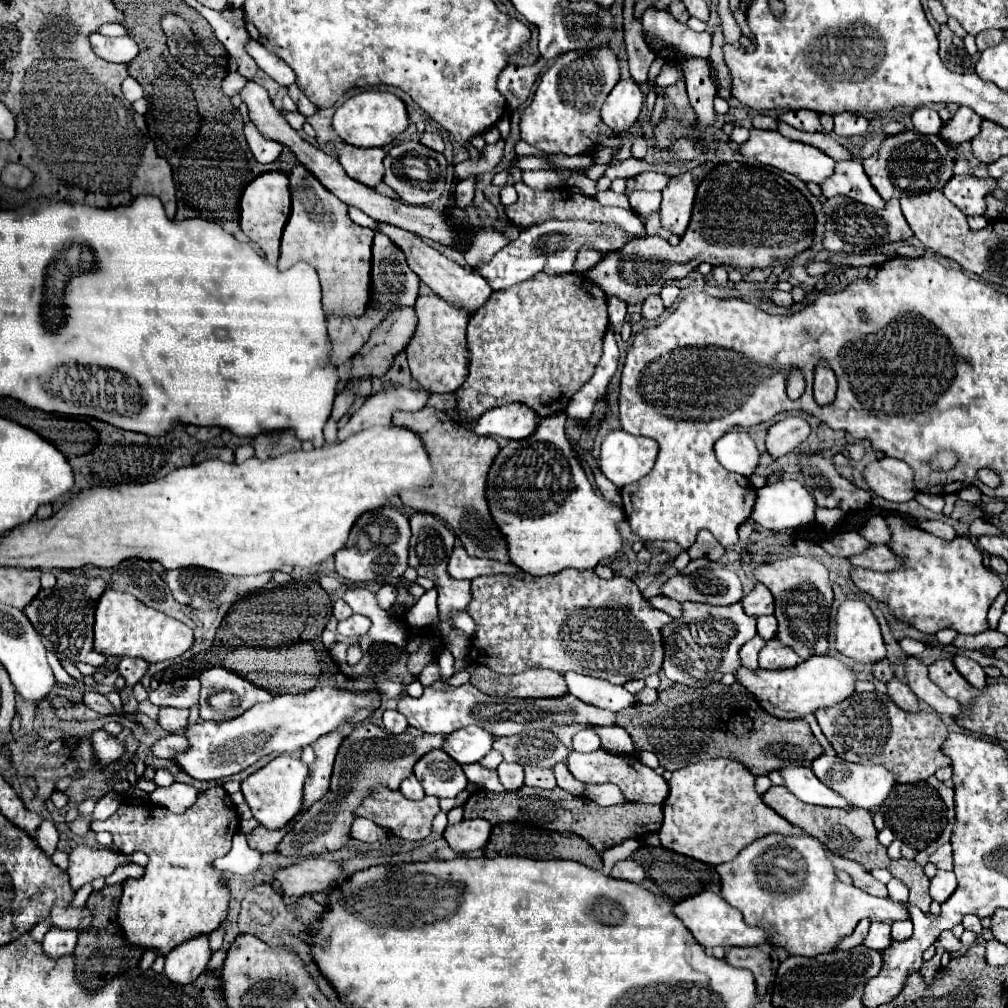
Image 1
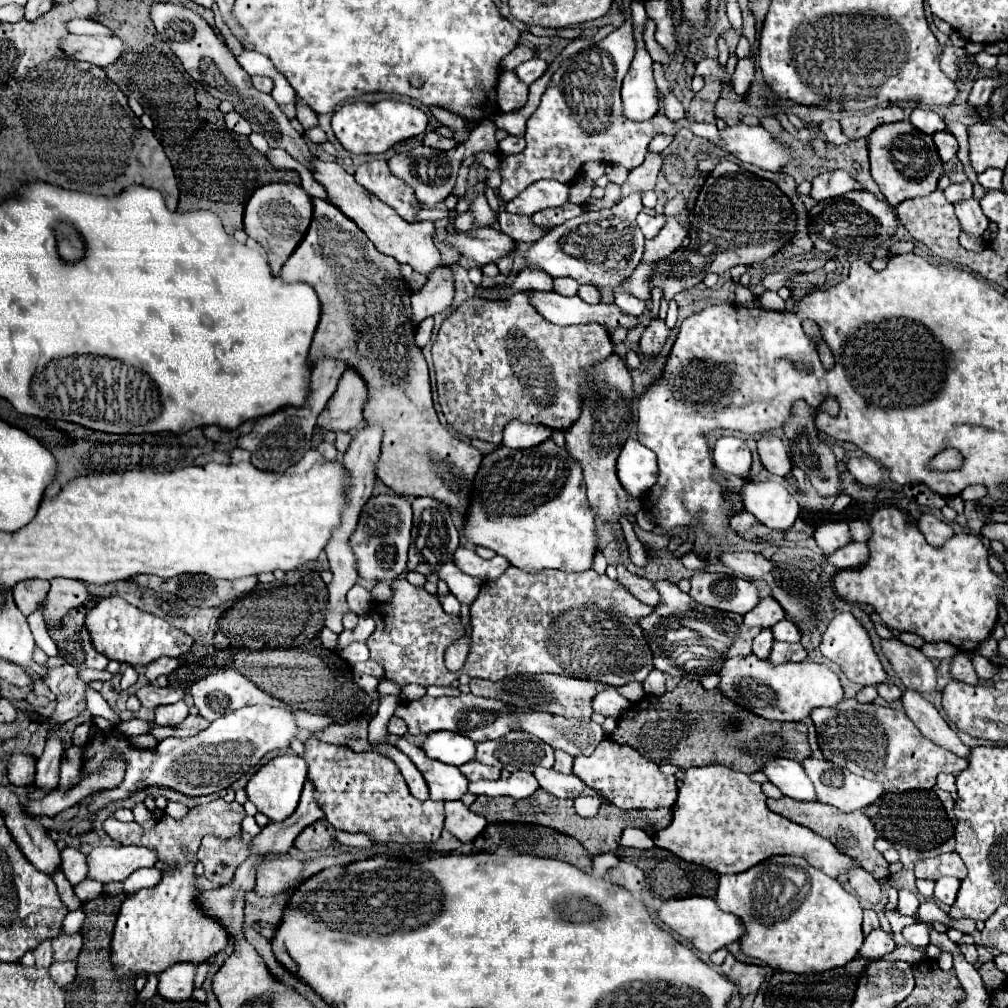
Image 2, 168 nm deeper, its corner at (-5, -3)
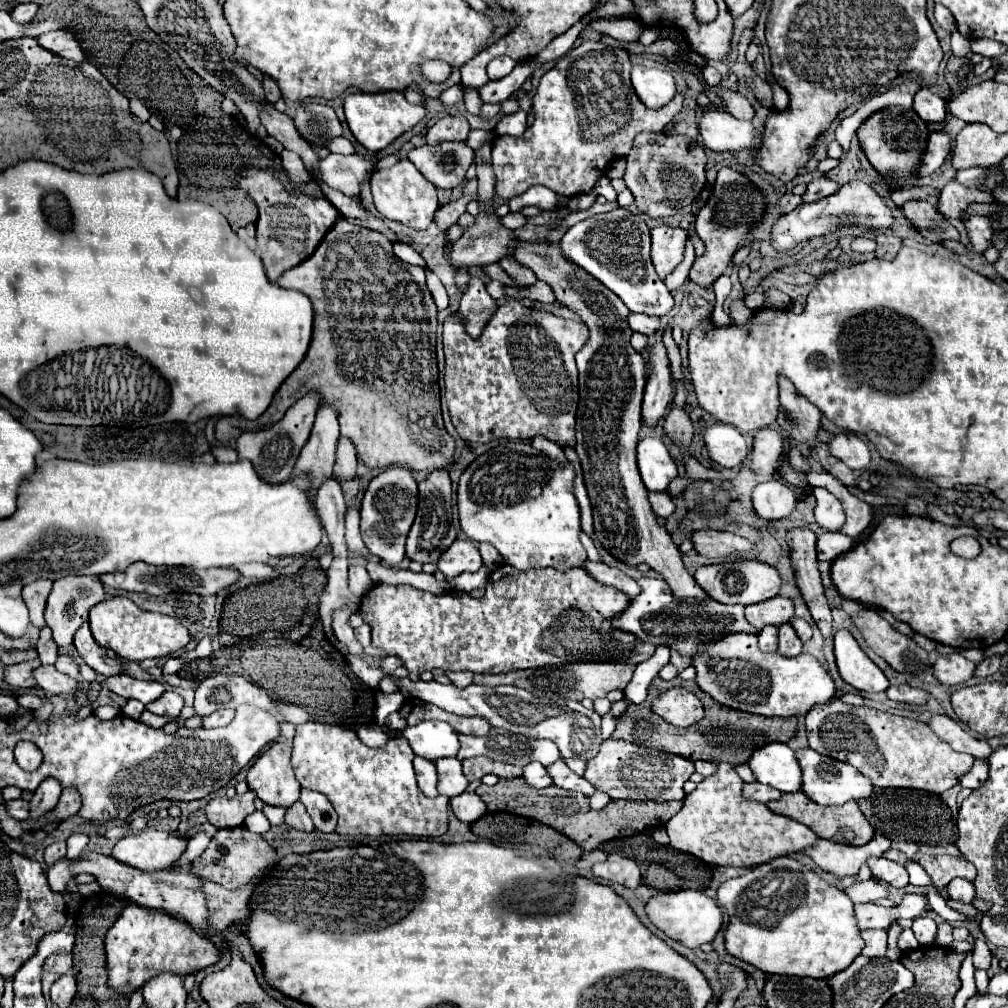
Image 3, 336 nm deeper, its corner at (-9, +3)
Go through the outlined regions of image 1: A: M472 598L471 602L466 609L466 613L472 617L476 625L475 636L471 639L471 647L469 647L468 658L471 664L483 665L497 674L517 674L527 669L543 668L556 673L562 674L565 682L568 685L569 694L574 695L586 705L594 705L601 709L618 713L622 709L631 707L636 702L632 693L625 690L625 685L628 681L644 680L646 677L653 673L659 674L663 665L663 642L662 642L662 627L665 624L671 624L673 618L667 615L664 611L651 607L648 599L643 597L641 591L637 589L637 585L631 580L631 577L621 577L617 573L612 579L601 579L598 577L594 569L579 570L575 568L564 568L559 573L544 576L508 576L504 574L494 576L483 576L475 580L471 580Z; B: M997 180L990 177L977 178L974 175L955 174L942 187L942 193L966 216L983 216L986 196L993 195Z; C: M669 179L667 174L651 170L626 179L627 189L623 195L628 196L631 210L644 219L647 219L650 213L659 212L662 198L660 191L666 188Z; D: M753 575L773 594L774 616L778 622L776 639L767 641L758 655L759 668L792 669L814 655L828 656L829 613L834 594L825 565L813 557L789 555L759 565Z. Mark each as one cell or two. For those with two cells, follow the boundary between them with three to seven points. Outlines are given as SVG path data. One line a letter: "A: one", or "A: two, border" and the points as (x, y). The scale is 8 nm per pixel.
A: two, border (562, 674), (573, 670), (602, 678), (612, 684), (621, 686)
B: one
C: two, border (659, 192), (657, 190), (636, 190), (627, 195)
D: two, border (776, 638), (786, 644), (801, 659)

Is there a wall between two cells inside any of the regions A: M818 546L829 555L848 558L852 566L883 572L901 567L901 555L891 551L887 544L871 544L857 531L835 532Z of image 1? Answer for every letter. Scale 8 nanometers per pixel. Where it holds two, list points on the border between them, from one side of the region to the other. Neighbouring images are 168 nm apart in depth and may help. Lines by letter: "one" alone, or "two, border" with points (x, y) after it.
A: two, border (871, 544), (864, 551), (847, 557)

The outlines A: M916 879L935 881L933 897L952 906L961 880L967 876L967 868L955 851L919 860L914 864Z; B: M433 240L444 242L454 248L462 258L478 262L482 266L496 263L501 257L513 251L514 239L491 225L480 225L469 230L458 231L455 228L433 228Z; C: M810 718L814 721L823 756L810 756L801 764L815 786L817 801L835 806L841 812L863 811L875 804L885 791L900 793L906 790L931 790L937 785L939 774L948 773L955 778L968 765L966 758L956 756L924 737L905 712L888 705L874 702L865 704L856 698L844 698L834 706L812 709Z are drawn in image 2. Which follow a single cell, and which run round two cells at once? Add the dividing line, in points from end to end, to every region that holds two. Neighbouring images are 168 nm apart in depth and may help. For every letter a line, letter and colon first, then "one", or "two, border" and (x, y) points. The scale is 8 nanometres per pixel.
A: two, border (935, 881), (942, 876), (953, 876), (960, 881)
B: one
C: two, border (823, 756), (836, 765), (846, 767), (858, 775), (878, 780), (885, 790)

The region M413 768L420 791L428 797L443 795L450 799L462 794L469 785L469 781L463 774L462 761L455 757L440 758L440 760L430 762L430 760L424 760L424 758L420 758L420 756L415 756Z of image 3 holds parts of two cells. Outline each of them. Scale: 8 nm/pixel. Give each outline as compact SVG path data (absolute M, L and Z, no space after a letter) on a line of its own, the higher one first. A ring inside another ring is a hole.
M415 756L413 768L420 791L428 797L438 796L435 762L430 762L430 760L424 760L424 758L420 758L420 756Z
M448 757L436 760L435 764L439 795L446 796L450 799L466 791L469 781L463 774L462 761L455 757Z

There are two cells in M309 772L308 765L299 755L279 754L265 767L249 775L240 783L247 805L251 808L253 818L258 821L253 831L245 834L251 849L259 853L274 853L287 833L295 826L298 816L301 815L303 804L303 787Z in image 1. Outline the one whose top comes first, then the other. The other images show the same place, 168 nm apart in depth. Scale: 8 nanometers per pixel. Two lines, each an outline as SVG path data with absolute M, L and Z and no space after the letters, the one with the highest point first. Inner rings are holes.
M279 754L265 767L261 767L240 783L240 791L243 792L245 801L258 824L264 825L267 829L282 829L301 815L303 787L308 772L308 765L299 758L299 755Z
M298 817L291 820L282 829L267 829L264 825L257 824L253 831L245 834L245 838L247 838L247 843L251 849L255 849L261 854L274 853L279 846L279 842L295 826L296 821L298 821Z

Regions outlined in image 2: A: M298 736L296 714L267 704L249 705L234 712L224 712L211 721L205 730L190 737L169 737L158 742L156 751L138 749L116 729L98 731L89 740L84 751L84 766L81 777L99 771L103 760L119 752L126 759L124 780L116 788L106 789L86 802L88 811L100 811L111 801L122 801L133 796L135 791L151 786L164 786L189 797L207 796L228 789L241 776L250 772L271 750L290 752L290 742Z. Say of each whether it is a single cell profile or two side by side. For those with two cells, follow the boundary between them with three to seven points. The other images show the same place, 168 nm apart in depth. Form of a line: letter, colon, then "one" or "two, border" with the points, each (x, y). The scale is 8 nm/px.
A: one

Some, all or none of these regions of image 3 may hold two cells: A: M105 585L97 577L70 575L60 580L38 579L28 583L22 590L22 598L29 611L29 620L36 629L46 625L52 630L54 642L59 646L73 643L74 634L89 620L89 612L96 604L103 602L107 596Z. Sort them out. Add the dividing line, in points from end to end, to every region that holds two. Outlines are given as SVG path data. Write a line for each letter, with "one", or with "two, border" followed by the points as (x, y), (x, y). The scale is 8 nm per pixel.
A: two, border (53, 581), (51, 590), (46, 598), (43, 614), (47, 624)

